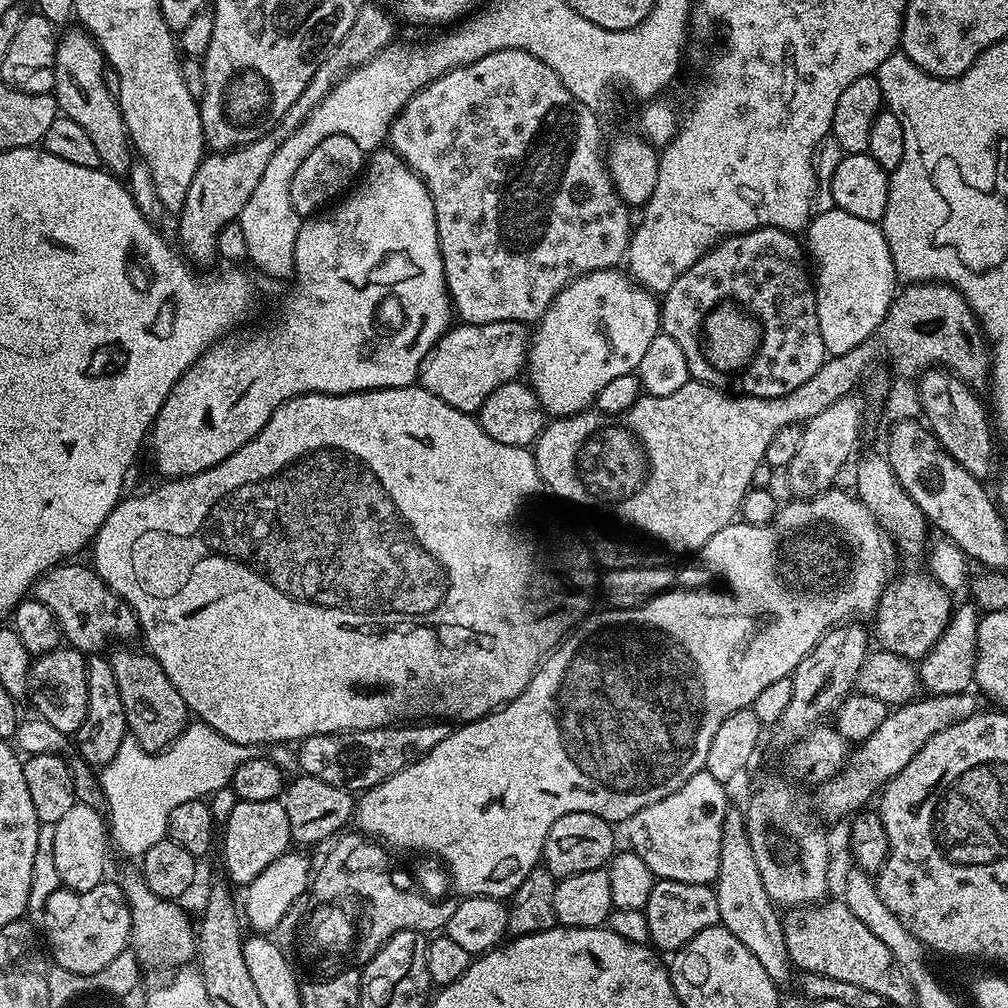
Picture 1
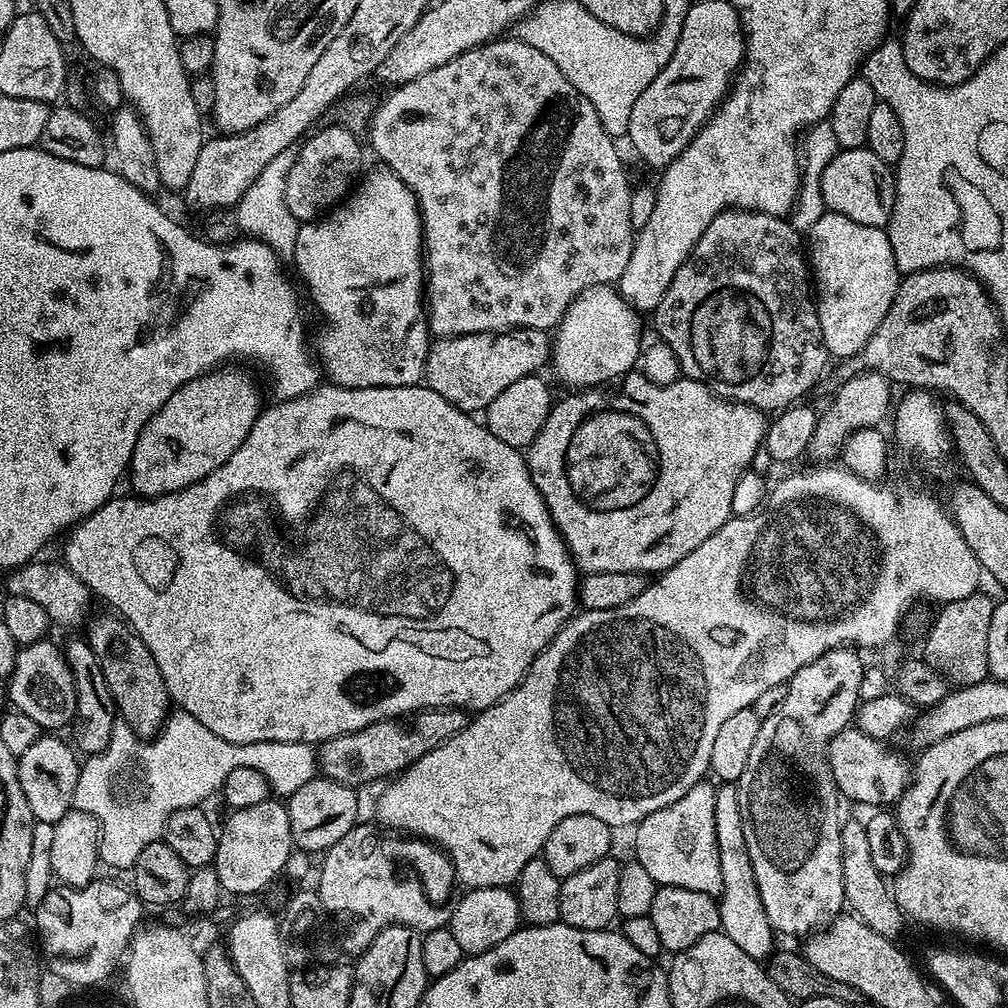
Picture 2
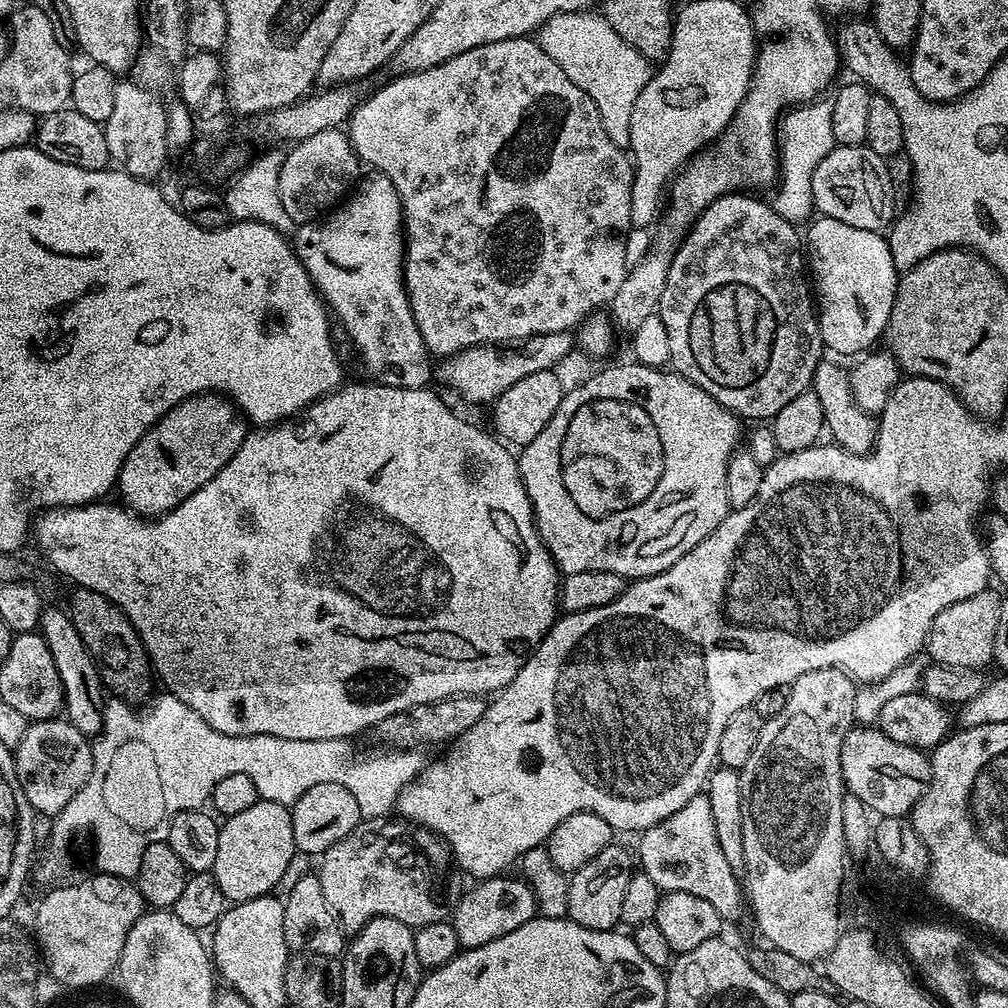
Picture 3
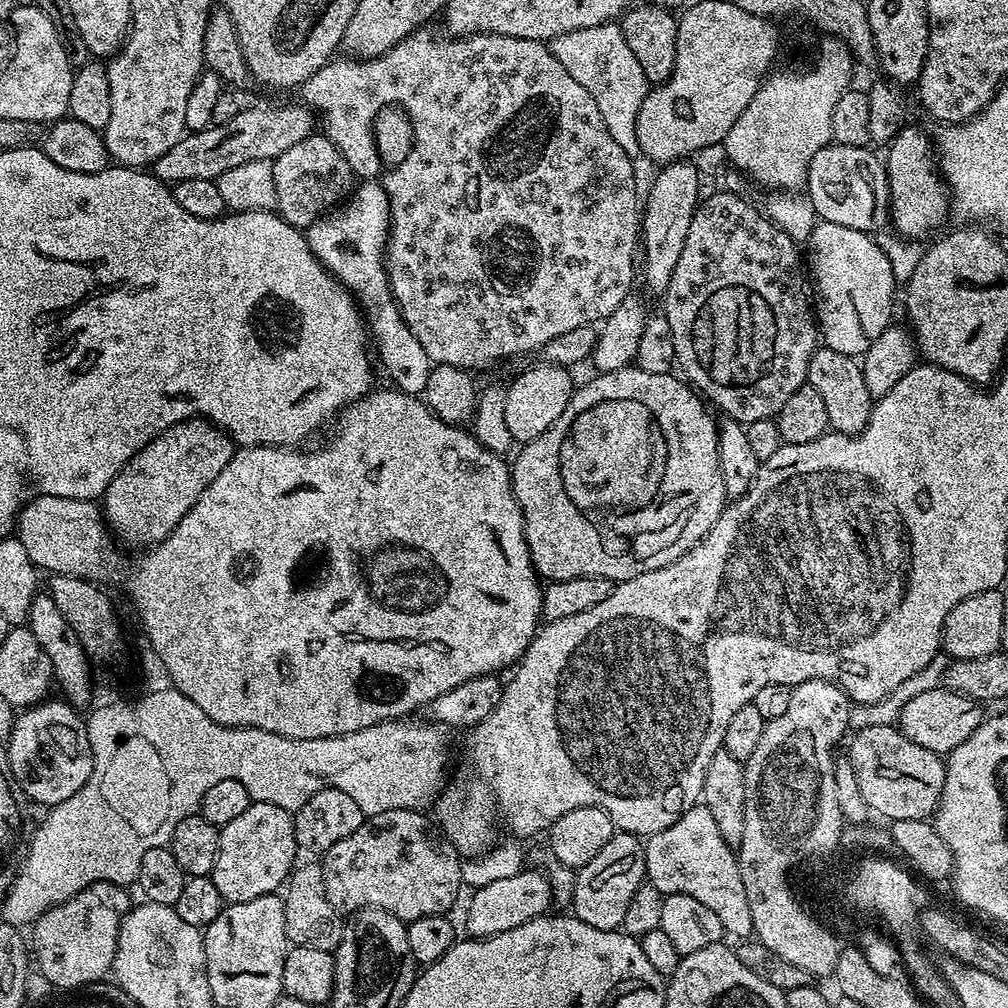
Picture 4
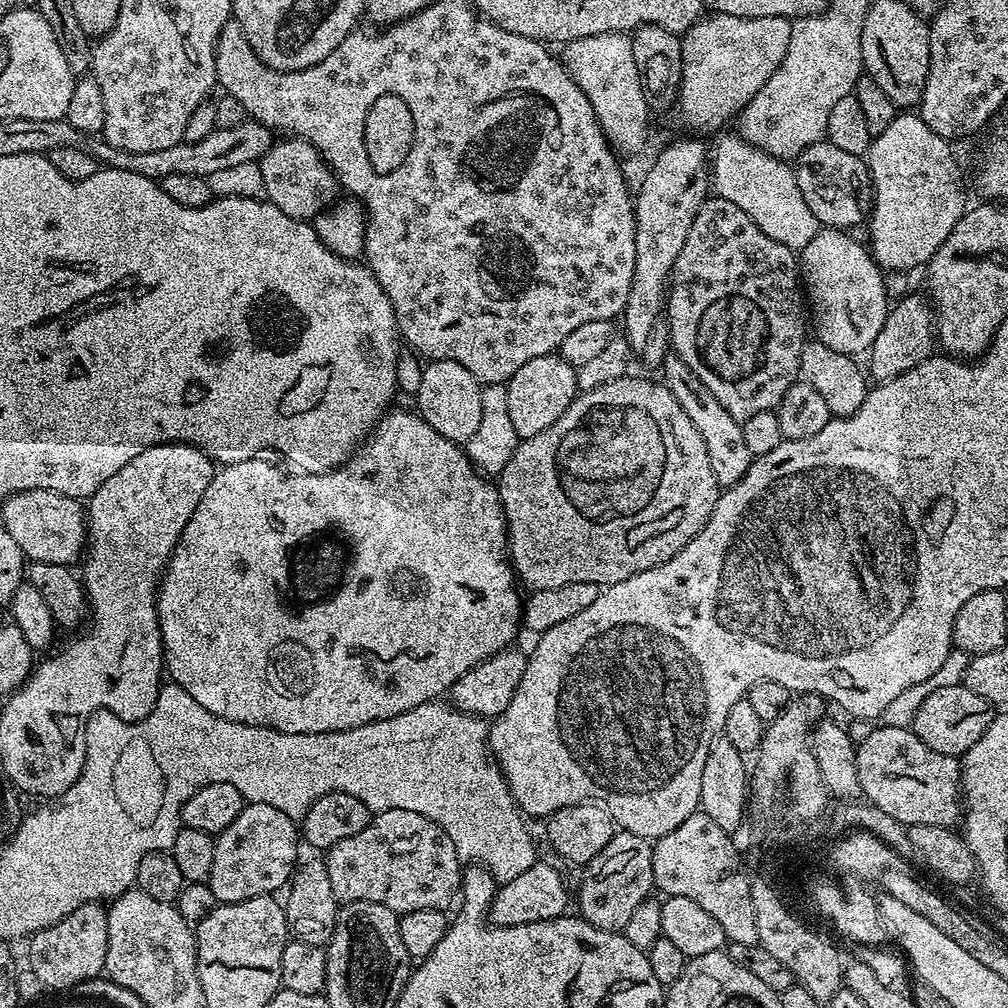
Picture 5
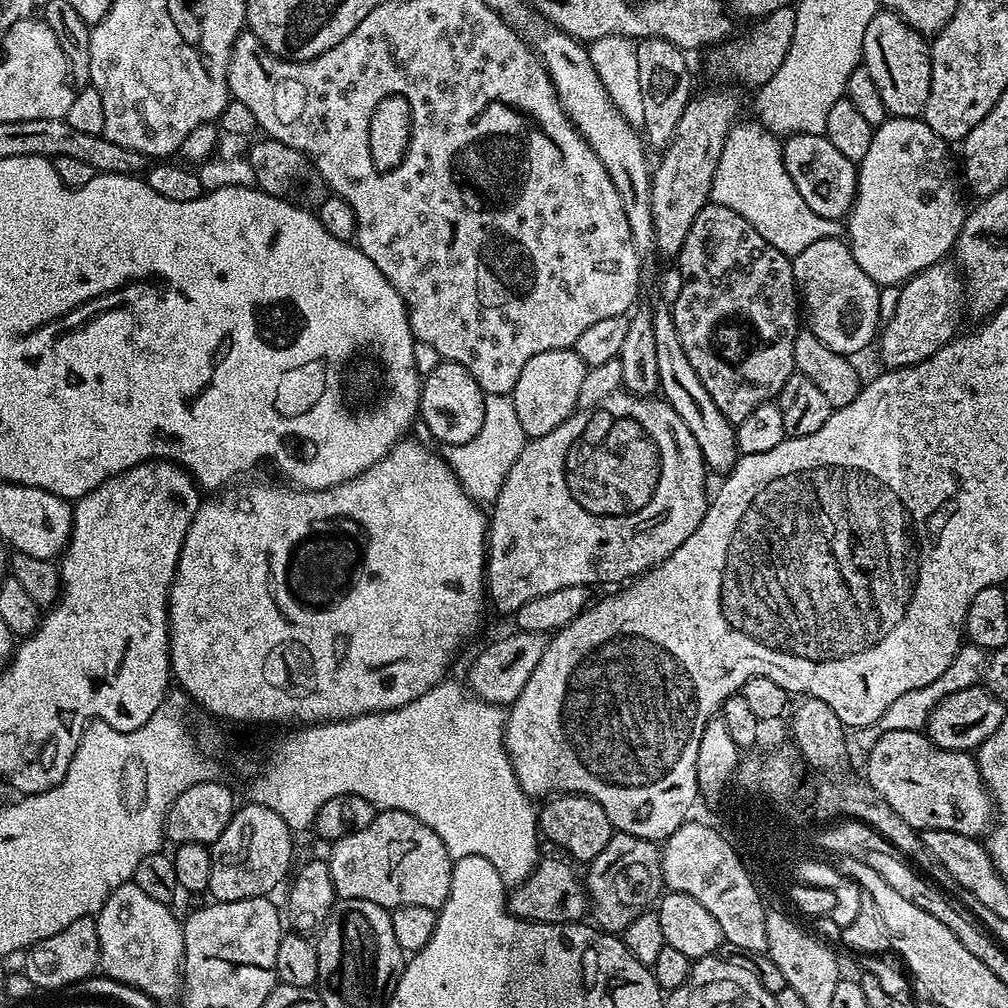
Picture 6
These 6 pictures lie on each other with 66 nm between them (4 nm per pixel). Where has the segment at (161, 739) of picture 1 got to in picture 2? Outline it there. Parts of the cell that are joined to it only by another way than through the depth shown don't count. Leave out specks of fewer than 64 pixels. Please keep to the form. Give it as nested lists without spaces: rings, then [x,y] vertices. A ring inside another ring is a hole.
[[[93,615],[87,621],[88,645],[98,658],[98,666],[102,666],[102,674],[106,678],[106,686],[112,695],[113,704],[116,705],[119,719],[128,724],[136,736],[157,736],[170,715],[170,701],[166,682],[162,682],[162,670],[158,670],[154,654],[150,654],[146,642],[142,642],[140,635],[119,615],[111,615]]]

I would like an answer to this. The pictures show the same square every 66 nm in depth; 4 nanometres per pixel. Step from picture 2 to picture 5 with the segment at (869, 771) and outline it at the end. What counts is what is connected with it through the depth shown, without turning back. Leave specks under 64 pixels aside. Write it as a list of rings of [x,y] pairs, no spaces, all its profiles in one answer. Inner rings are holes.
[[[876,726],[872,733],[855,745],[858,782],[861,783],[863,799],[902,825],[943,824],[952,826],[962,816],[962,789],[960,787],[960,760],[955,756],[943,756],[938,750],[930,750],[922,738],[918,738],[911,727]]]

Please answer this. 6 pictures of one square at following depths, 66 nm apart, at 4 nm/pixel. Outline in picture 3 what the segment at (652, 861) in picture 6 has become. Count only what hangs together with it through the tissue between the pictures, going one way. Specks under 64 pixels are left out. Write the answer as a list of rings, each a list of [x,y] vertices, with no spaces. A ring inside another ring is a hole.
[[[619,842],[609,844],[606,850],[602,850],[602,854],[598,854],[598,858],[586,862],[586,866],[571,873],[568,882],[567,919],[590,930],[613,931],[621,923],[622,902],[626,898],[626,886],[630,886],[633,871],[633,853],[631,856]]]

